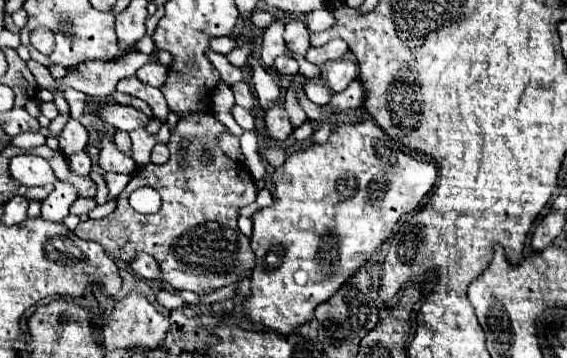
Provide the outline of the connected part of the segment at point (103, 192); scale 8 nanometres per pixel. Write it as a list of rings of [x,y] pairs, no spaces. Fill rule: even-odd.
[[[91,171],[89,175],[97,185],[97,193],[94,198],[96,203],[98,205],[102,205],[103,203],[106,203],[109,191],[107,190],[107,186],[103,177],[95,171]]]

